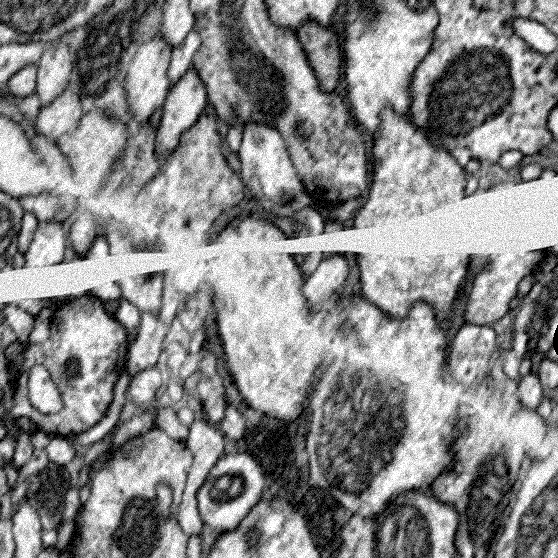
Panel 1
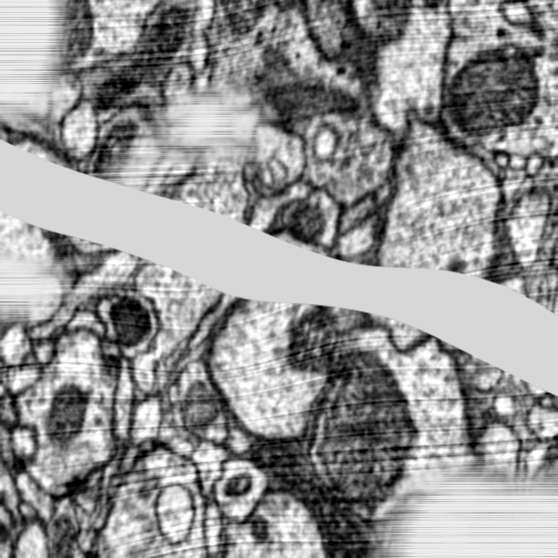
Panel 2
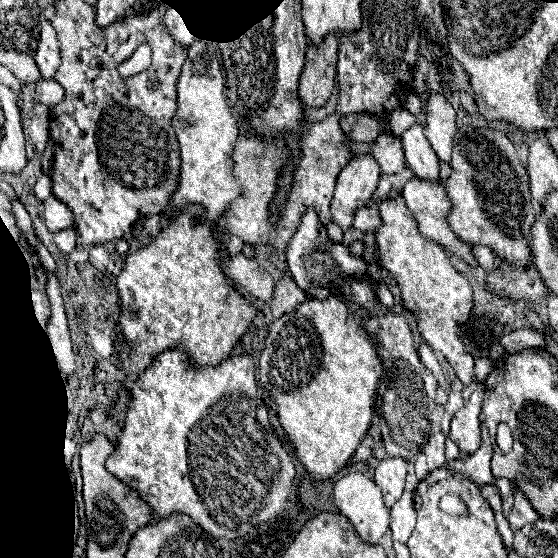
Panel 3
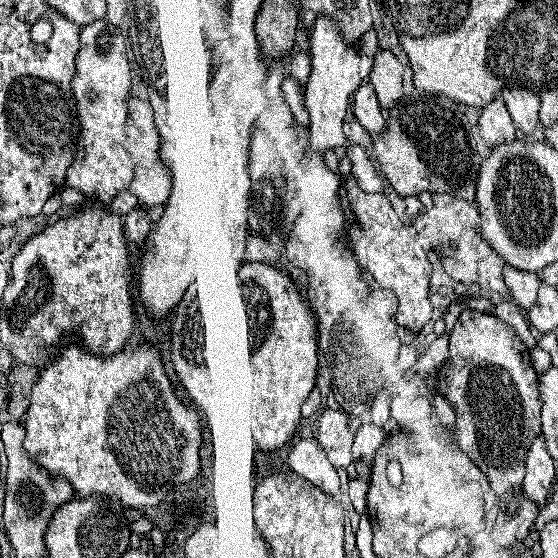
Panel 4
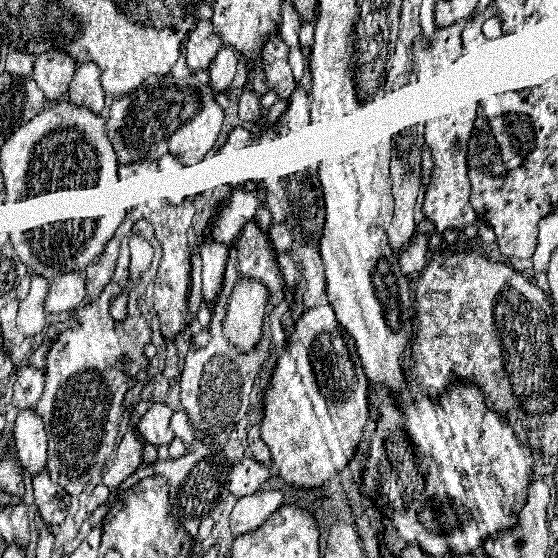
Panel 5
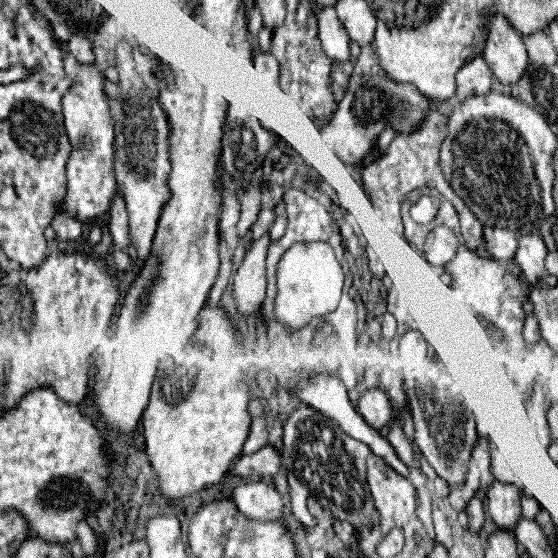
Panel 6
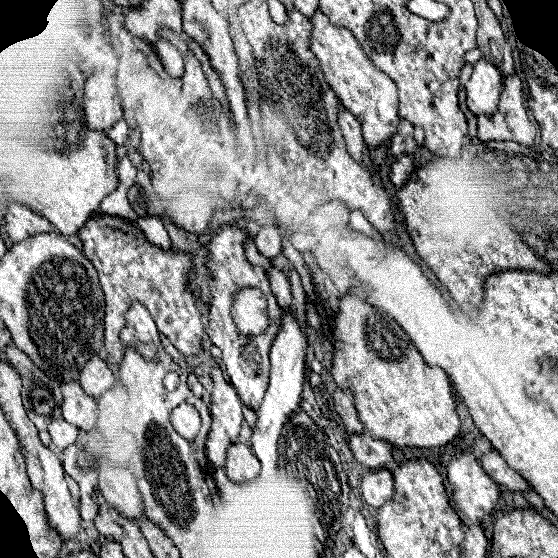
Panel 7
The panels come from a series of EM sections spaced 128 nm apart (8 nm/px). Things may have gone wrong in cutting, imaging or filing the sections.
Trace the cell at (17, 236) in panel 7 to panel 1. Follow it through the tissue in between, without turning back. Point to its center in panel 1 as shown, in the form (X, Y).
(62, 118)

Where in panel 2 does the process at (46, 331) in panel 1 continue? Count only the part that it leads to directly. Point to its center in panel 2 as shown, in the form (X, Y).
(26, 376)

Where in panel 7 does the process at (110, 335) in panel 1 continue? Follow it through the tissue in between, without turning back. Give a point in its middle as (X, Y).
(177, 485)

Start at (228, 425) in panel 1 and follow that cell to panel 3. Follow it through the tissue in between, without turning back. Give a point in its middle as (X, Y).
(364, 452)

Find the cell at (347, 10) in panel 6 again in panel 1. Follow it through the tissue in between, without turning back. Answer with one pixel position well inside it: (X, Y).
(146, 83)

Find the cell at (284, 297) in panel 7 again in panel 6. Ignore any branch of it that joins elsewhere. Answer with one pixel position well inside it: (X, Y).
(249, 285)

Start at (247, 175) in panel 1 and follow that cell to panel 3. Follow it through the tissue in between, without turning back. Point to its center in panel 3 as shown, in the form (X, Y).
(356, 184)

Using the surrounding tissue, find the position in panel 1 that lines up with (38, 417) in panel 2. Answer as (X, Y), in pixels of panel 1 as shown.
(36, 372)

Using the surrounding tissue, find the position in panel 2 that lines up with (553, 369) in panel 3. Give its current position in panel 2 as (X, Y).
(57, 344)

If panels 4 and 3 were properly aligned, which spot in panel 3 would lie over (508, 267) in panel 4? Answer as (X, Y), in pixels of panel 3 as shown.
(549, 299)

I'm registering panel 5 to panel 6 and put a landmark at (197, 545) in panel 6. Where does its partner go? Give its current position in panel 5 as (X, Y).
(310, 553)

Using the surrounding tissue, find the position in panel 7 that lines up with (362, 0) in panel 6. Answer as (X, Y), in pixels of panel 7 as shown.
(88, 101)

